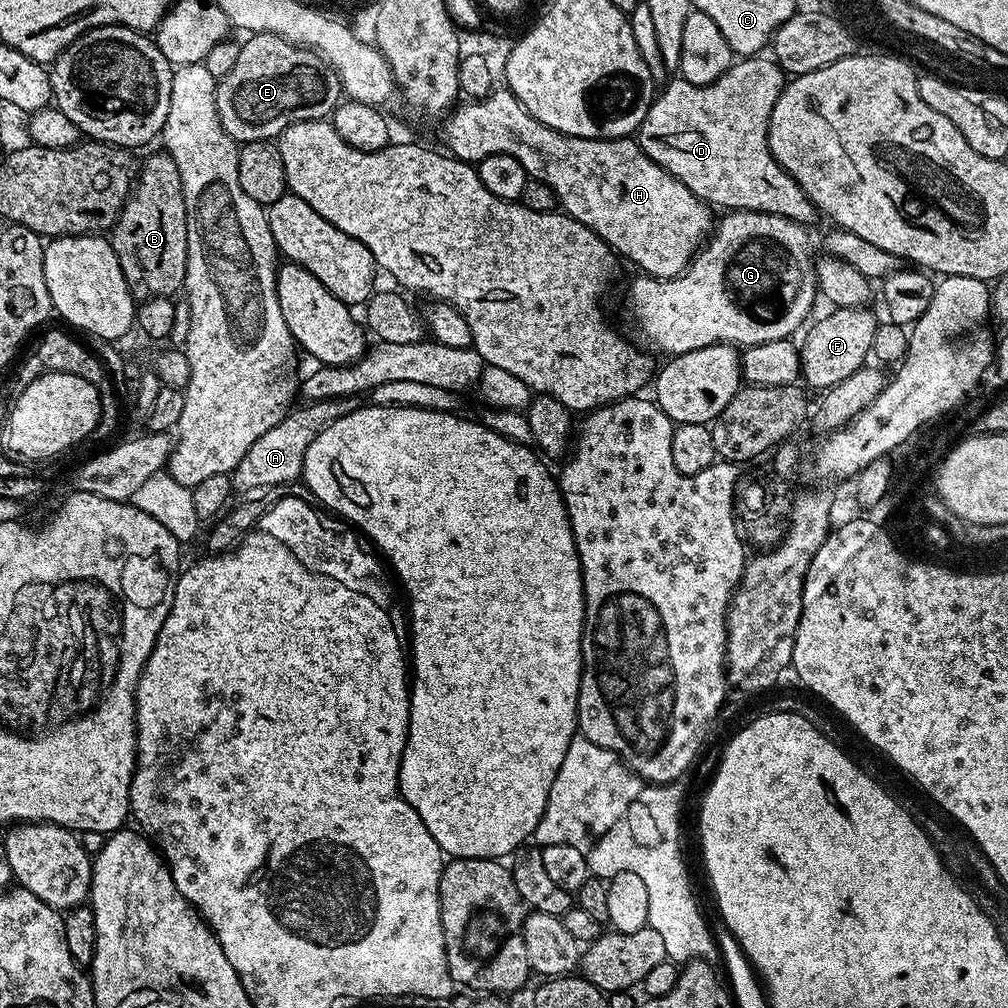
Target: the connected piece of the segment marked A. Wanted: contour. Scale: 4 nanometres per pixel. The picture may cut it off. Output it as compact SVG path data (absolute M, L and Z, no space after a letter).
M344 396L308 402L303 406L305 408L293 407L288 415L282 418L282 422L274 426L274 430L266 430L266 434L262 434L262 438L258 438L258 442L254 442L250 450L246 450L246 458L238 462L234 473L234 484L239 491L241 488L244 491L242 493L248 494L252 492L251 488L260 490L269 485L288 486L292 484L291 480L299 481L304 471L306 450L310 450L310 442L314 442L314 438L318 438L318 434L322 434L326 426L338 422L338 418L354 411L358 400L355 396Z

